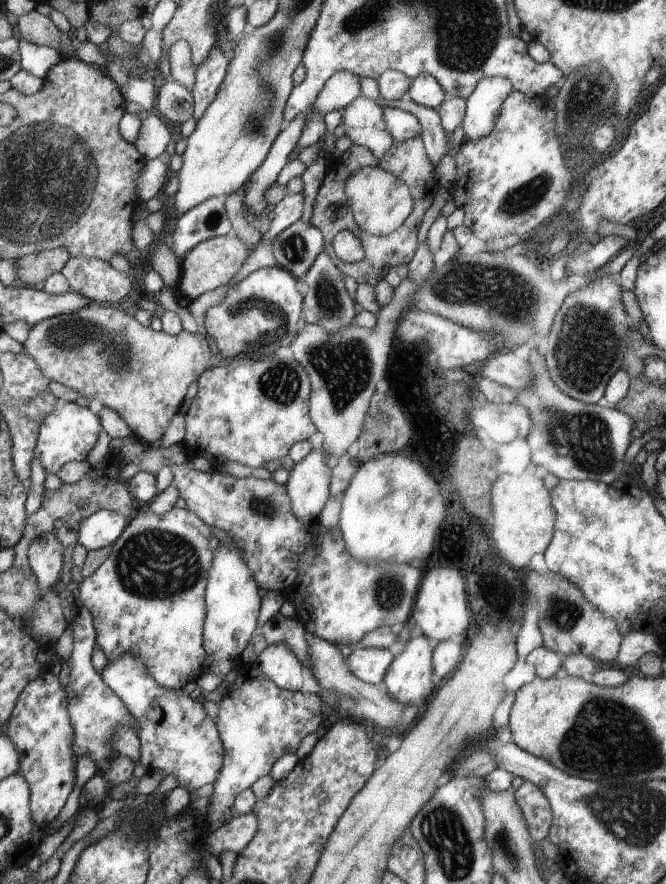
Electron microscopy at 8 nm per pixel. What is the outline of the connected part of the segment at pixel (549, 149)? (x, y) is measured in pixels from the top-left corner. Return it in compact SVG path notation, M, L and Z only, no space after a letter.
M513 90L503 102L499 120L491 134L480 140L466 140L454 149L457 169L449 193L454 198L456 208L462 208L465 212L463 225L470 228L476 238L484 242L489 238L504 238L508 234L525 238L564 206L566 192L572 186L572 174L564 162L555 124L556 111L550 101Z

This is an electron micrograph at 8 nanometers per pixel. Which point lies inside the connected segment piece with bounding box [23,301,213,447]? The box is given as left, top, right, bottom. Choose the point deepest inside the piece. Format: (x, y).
(104, 354)

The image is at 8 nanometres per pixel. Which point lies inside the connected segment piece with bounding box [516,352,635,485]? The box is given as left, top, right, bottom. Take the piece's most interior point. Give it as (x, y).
(576, 441)

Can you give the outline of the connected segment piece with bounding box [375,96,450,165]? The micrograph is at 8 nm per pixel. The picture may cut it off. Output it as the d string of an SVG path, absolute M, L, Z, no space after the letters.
M381 96L375 100L382 107L400 109L419 118L422 125L421 139L426 145L428 158L437 165L437 162L448 152L449 137L441 123L441 116L437 110L419 105L407 98L386 101Z

